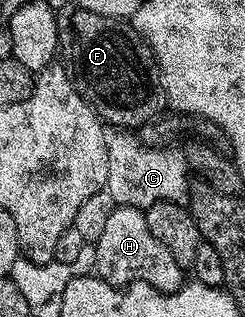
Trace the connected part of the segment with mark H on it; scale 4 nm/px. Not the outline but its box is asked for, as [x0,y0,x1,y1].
[93,206,184,293]

